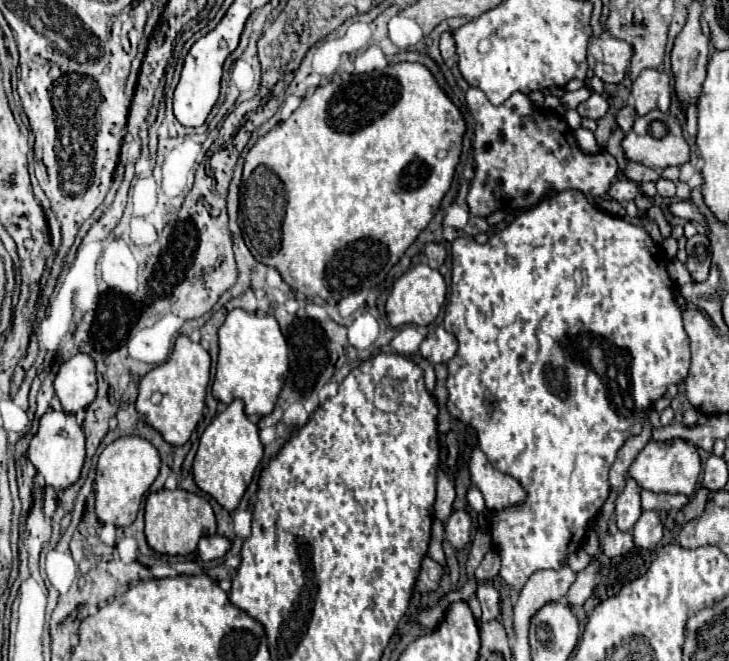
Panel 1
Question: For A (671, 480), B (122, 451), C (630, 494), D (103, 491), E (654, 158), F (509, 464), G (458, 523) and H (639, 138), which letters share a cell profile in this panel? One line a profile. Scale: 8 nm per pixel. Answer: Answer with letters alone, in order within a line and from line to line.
A
B D
C
E H
F
G

